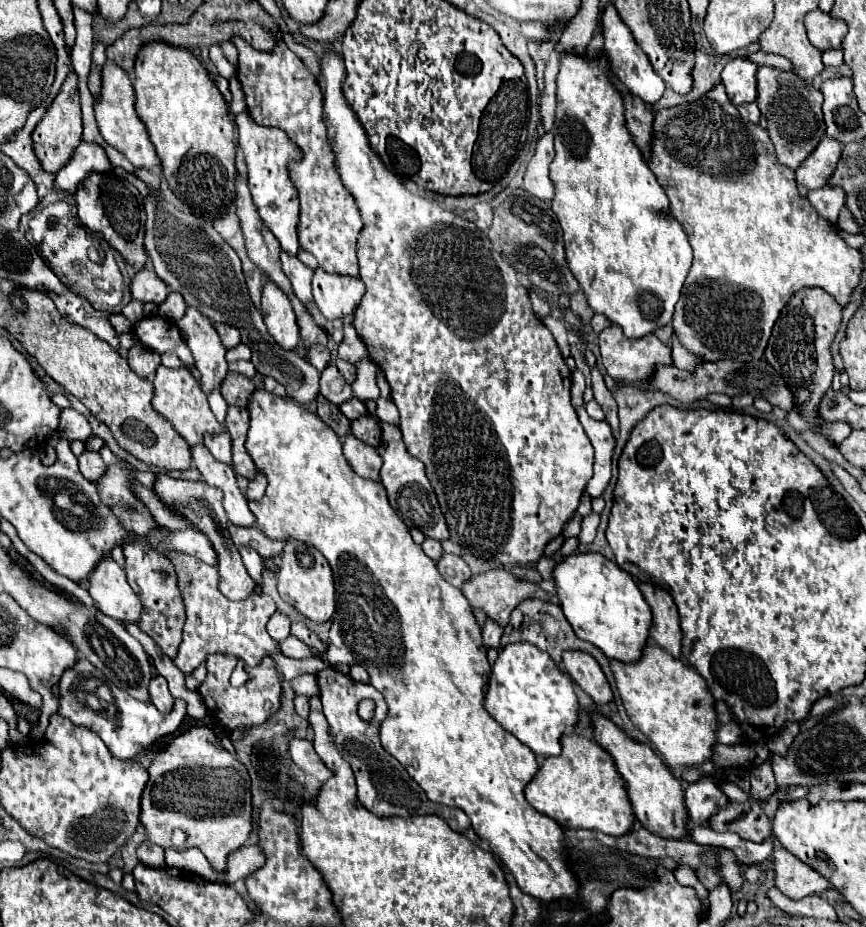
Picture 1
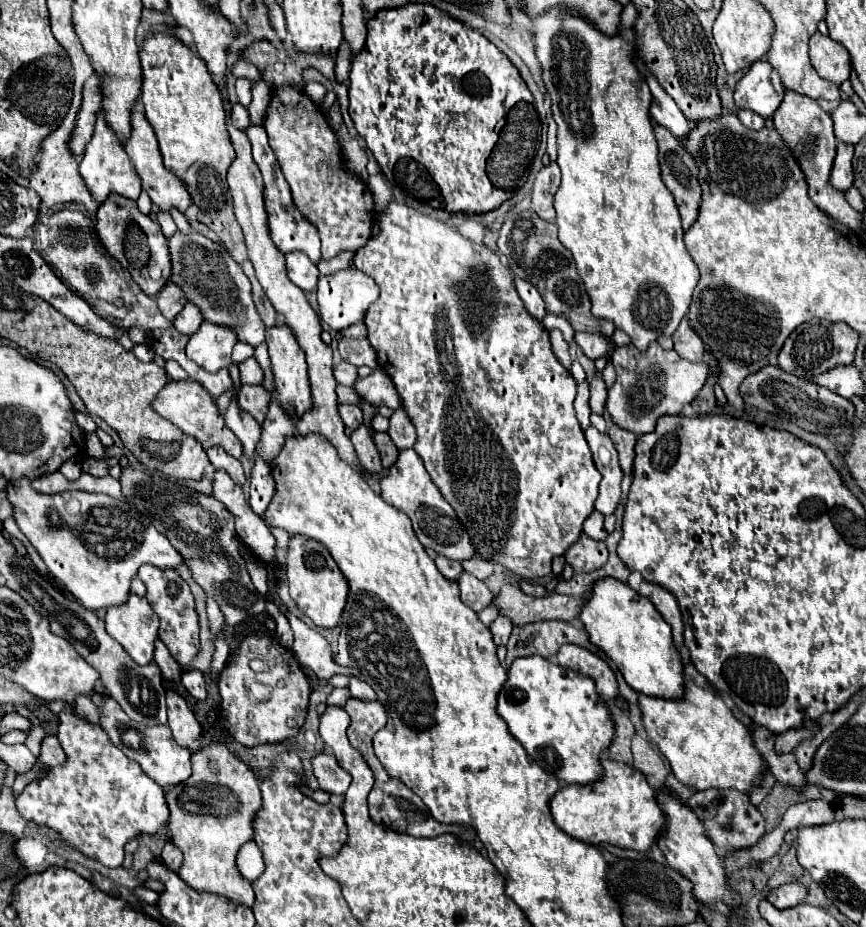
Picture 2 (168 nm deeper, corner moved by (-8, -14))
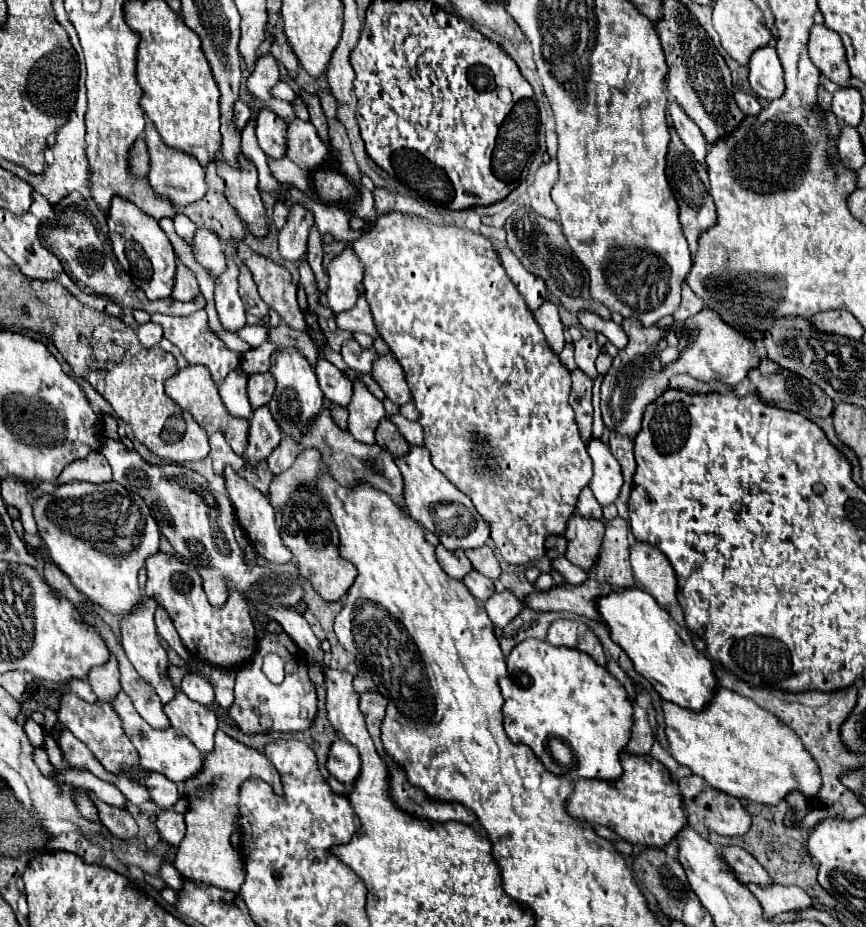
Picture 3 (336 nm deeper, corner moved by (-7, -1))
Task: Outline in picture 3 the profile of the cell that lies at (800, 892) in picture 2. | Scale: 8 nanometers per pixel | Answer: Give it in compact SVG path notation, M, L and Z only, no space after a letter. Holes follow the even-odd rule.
M729 845L723 849L723 859L733 867L737 879L743 885L749 885L749 883L755 883L761 887L773 885L773 879L769 877L769 873L757 863L757 859L753 855L745 853L745 849Z

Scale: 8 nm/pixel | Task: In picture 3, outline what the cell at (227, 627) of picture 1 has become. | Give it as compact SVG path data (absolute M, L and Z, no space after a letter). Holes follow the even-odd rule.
M187 673L183 677L183 683L181 683L181 689L183 693L201 703L201 705L211 705L215 701L215 693L213 693L213 685L199 673Z

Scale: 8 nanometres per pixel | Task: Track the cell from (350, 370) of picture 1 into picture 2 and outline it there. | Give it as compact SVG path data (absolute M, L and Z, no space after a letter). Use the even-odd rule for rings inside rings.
M376 368L366 378L358 378L358 382L354 384L354 390L374 406L384 404L390 410L400 408L400 396L394 388L394 382L390 380L390 376L386 372L382 372L382 368Z

